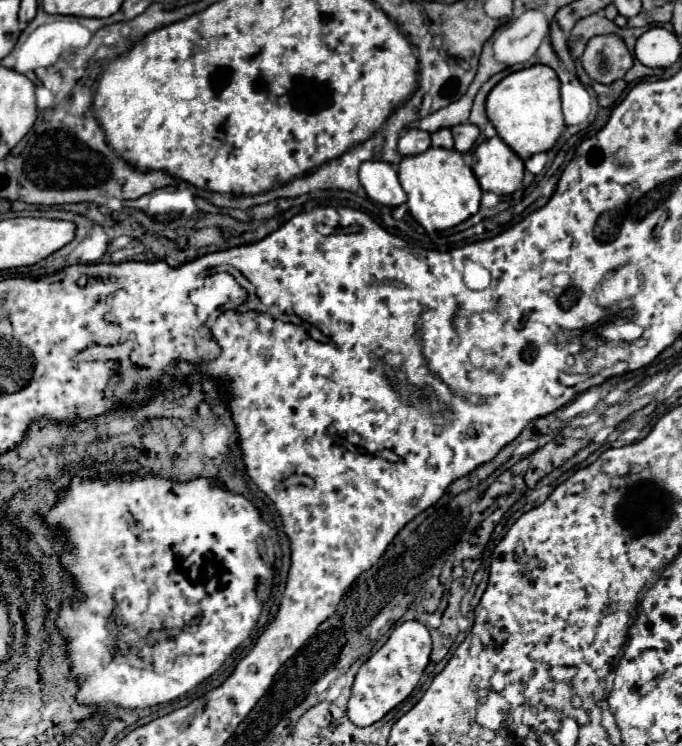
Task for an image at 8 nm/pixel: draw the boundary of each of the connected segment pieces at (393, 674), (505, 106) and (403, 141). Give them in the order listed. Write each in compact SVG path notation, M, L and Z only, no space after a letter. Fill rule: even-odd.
M412 620L396 626L388 642L358 670L348 700L348 718L356 726L370 726L378 722L384 714L388 714L394 706L398 706L402 700L406 700L410 692L416 688L428 664L430 650L432 650L432 640L424 624Z
M536 64L508 74L486 100L486 114L496 126L498 136L522 158L550 150L564 132L564 116L560 108L560 80L550 66Z
M406 130L404 136L398 142L398 150L402 156L412 156L412 154L420 154L426 148L430 148L430 134L424 130Z

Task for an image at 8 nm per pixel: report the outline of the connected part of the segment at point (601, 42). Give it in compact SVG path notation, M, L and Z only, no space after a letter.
M614 34L594 36L582 56L582 68L600 84L612 84L614 80L624 78L624 74L632 68L632 62L634 58L624 40Z

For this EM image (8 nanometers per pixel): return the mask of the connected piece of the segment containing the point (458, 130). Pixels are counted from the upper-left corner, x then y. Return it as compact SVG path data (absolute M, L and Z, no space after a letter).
M470 122L458 124L458 126L450 128L450 130L454 134L454 148L460 150L460 152L468 152L474 146L478 134L480 134L478 126L476 124L470 124Z

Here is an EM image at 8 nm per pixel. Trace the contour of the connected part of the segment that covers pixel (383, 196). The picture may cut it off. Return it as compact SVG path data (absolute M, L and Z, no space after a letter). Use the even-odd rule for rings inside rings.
M368 160L360 166L360 182L366 194L384 206L400 206L406 202L406 194L398 182L396 168L388 162Z

